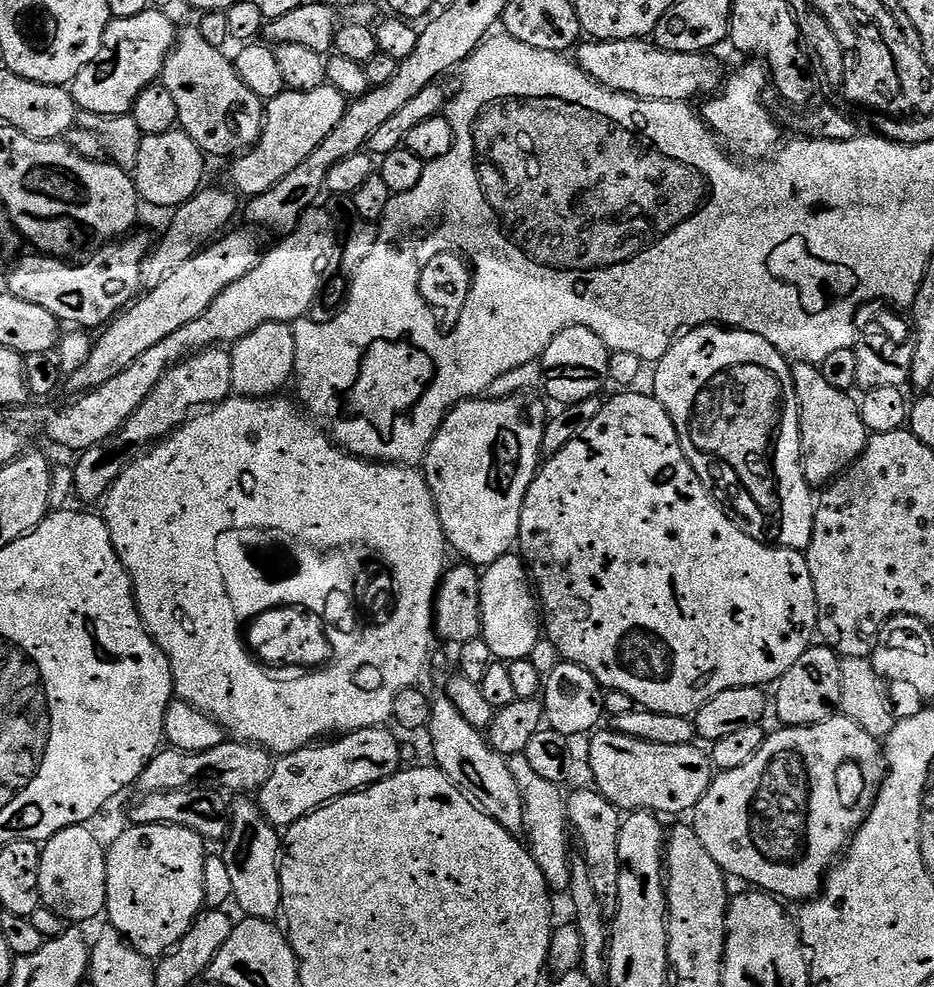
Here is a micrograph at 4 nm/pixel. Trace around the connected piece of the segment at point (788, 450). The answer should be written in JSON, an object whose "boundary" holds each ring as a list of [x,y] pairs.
{"boundary":[[[705,326],[683,333],[670,346],[668,353],[662,359],[655,361],[654,368],[656,368],[656,373],[652,376],[653,389],[651,388],[651,391],[654,393],[656,401],[666,410],[666,414],[670,414],[682,450],[686,454],[690,466],[694,466],[700,481],[708,487],[708,491],[758,542],[770,544],[773,548],[793,548],[796,552],[804,552],[808,549],[812,541],[817,501],[814,496],[812,500],[813,489],[804,477],[804,462],[800,451],[800,411],[798,410],[798,394],[794,390],[792,364],[777,348],[770,346],[770,342],[766,342],[766,338],[758,338],[758,334],[741,332],[739,328]]]}

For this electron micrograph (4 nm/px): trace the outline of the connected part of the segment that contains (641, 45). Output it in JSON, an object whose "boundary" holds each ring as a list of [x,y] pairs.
{"boundary":[[[648,38],[592,40],[581,43],[574,52],[575,63],[603,88],[643,100],[670,102],[692,102],[695,96],[708,98],[721,91],[726,71],[712,56],[703,52],[668,52]]]}

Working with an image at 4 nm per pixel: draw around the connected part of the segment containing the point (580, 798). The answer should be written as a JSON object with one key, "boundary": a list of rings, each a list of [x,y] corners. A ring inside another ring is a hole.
{"boundary":[[[595,787],[580,788],[567,797],[567,823],[574,829],[574,836],[580,839],[584,847],[582,859],[590,874],[590,886],[598,894],[598,902],[606,910],[615,909],[618,902],[618,878],[620,877],[620,859],[618,858],[618,836],[622,823],[621,813]]]}

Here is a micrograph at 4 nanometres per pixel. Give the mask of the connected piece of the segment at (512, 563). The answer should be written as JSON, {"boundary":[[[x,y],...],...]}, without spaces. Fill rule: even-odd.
{"boundary":[[[511,552],[487,565],[481,575],[481,637],[495,659],[512,663],[529,659],[542,638],[542,610],[523,557]]]}

